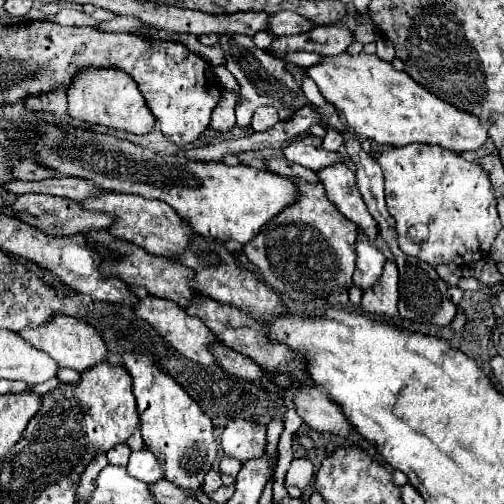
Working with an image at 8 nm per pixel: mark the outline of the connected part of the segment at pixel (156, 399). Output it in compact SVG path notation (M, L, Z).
M127 355L123 361L125 369L133 377L133 395L137 399L137 409L141 417L141 435L147 449L157 457L163 479L175 483L197 497L197 489L203 483L203 475L211 469L217 457L217 439L213 433L213 423L199 409L199 405L179 387L169 375L163 375L147 355Z

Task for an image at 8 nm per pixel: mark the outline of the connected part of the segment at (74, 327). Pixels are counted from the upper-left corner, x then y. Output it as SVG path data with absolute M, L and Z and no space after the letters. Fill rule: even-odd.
M53 315L45 325L39 325L35 329L25 329L19 331L19 335L29 341L33 347L37 347L39 351L45 351L49 357L53 357L59 367L69 367L75 371L85 371L89 367L93 367L97 361L101 361L107 353L105 343L101 339L101 335L87 323L83 323L81 319L75 317L67 317L67 315Z

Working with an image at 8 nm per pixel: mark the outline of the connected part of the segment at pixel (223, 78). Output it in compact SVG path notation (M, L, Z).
M213 67L213 73L215 73L215 77L217 77L217 81L219 81L219 85L223 87L223 89L227 89L227 91L233 91L233 93L237 93L239 95L239 83L237 83L237 79L229 73L229 69L227 67Z

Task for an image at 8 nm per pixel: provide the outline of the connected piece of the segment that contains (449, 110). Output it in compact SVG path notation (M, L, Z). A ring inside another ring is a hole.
M341 53L335 57L321 57L321 61L311 67L311 79L317 83L323 97L329 103L333 103L337 111L341 111L345 115L347 125L357 135L363 135L379 145L401 147L401 145L409 145L409 143L419 141L419 143L439 145L439 147L451 149L455 153L463 153L463 151L475 151L475 149L483 147L483 143L487 141L487 131L489 131L487 123L481 123L475 115L463 113L463 111L455 109L453 105L441 101L439 97L435 97L427 89L419 87L419 83L415 83L405 71L393 69L391 63L379 59L377 55Z

